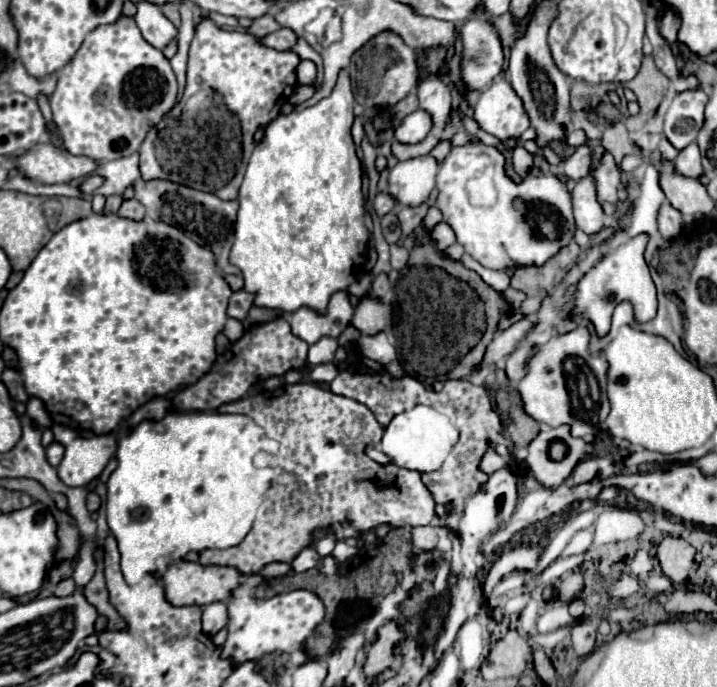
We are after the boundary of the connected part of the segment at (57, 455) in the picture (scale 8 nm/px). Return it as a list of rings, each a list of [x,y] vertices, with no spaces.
[[[52,442],[48,448],[46,448],[46,458],[52,466],[58,466],[64,458],[64,446],[60,442]]]

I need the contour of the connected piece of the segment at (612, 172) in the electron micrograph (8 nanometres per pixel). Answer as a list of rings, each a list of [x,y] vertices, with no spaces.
[[[604,152],[604,158],[600,158],[598,166],[592,172],[592,178],[596,182],[596,196],[606,216],[616,214],[618,210],[618,186],[622,182],[622,174],[614,162],[614,156],[610,152]]]

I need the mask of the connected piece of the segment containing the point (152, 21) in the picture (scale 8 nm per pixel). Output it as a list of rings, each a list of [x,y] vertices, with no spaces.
[[[138,2],[138,12],[134,16],[144,40],[154,48],[164,48],[176,38],[176,26],[162,14],[162,8],[152,2]]]

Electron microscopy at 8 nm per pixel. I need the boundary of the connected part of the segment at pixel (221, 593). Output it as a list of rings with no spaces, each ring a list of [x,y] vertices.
[[[180,560],[180,562],[174,562],[166,570],[162,580],[164,580],[166,598],[172,606],[190,606],[190,604],[206,606],[206,604],[212,604],[216,600],[228,598],[230,592],[238,586],[240,572],[236,568],[230,568],[230,566],[200,566],[198,562]]]

